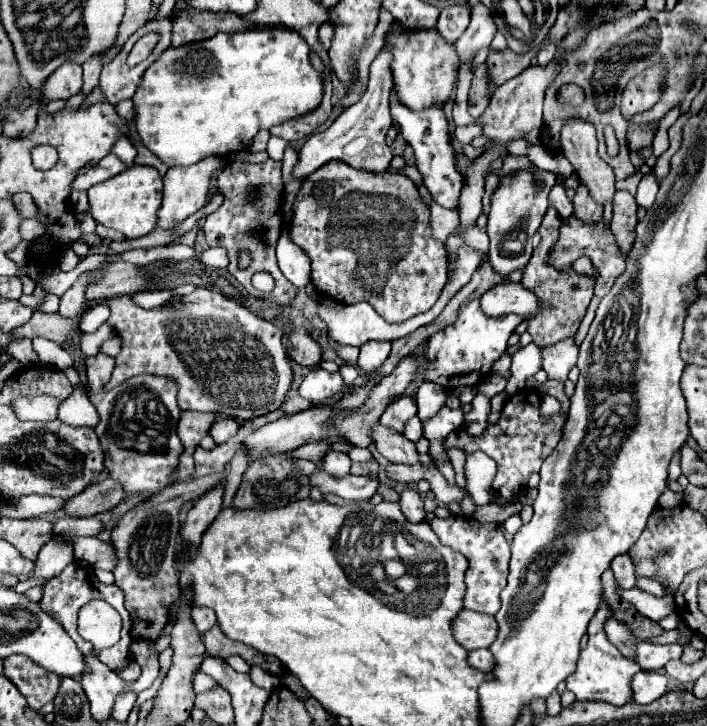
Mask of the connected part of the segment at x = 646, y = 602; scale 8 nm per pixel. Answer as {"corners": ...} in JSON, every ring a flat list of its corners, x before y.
{"corners":[[616,585,616,593,620,599,632,603,644,617,650,617,652,621,660,621,664,619,664,615,668,617,672,613,672,607,674,607,674,599,672,595,664,595,664,597,656,597,656,595,650,595,638,587,626,591,622,587]]}

